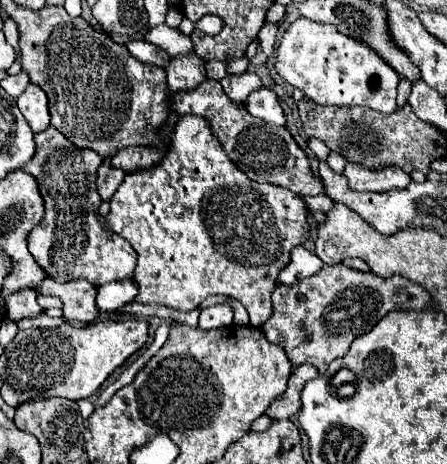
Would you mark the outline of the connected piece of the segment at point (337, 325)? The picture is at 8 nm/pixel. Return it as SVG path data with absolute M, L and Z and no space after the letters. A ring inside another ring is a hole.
M343 263L323 265L319 273L297 281L297 285L277 285L273 291L273 317L263 333L271 343L285 349L287 359L297 367L311 363L323 375L329 363L349 351L353 339L369 333L379 319L395 309L427 309L431 295L401 275L387 279L375 273L361 273ZM333 305L333 323L327 323L327 311Z

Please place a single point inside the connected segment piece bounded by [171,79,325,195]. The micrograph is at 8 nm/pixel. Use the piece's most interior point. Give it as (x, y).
(265, 152)

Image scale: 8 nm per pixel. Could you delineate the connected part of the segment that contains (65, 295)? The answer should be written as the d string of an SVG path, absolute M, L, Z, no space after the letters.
M45 277L41 285L35 289L37 295L55 295L63 301L65 319L79 321L79 323L91 323L99 313L95 307L95 295L97 287L91 285L85 279L73 279L59 283L53 277Z

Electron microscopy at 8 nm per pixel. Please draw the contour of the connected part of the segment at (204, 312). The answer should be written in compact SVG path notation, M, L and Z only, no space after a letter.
M219 303L207 309L201 309L199 327L201 329L219 329L233 325L233 307L229 303Z

